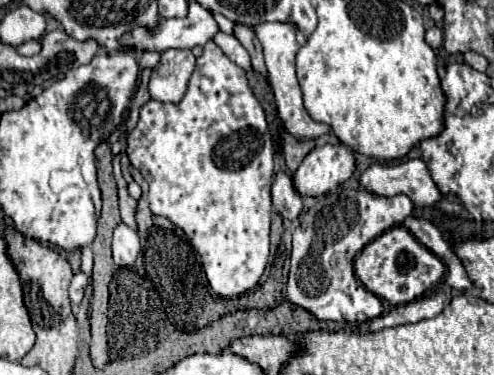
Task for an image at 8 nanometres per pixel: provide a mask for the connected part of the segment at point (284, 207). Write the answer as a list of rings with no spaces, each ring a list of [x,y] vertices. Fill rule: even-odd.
[[[285,173],[275,175],[271,195],[273,195],[273,207],[281,217],[285,217],[289,221],[299,217],[299,213],[303,209],[303,199],[297,195],[289,175],[285,175]]]

